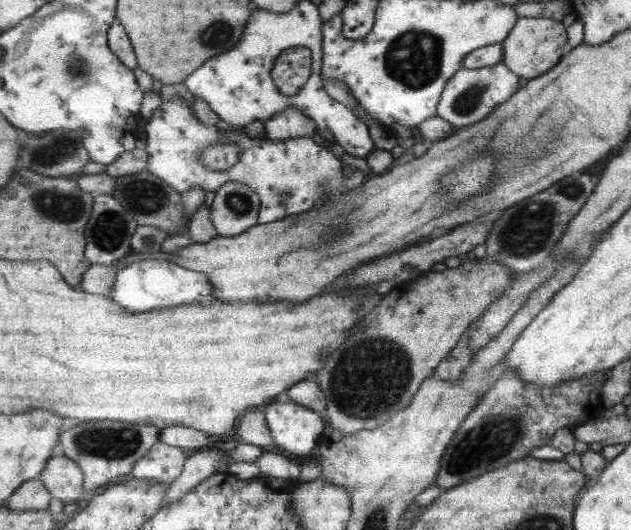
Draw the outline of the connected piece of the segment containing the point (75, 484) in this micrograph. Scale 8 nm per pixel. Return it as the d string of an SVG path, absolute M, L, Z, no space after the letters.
M50 457L39 478L50 495L60 499L63 505L77 504L83 498L85 489L82 468L69 457Z

